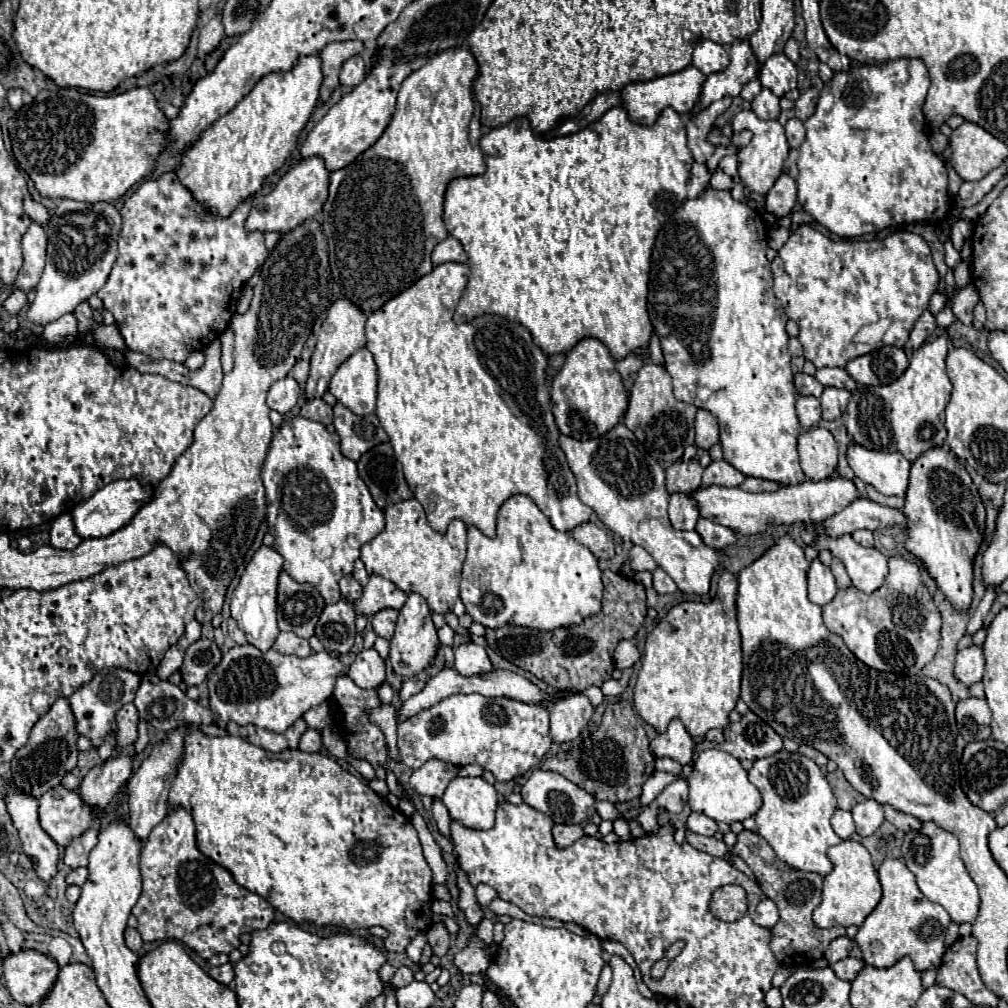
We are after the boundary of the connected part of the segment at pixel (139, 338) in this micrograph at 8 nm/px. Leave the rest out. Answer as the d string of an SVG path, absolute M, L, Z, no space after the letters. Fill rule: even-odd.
M175 172L163 174L159 180L143 182L121 208L123 228L119 236L119 258L105 286L97 292L109 310L129 350L143 352L153 360L169 358L185 362L195 350L205 350L209 342L217 340L227 328L237 310L243 284L255 274L259 264L269 256L263 234L247 232L245 218L249 214L249 202L241 202L231 216L215 218L209 216L181 186Z

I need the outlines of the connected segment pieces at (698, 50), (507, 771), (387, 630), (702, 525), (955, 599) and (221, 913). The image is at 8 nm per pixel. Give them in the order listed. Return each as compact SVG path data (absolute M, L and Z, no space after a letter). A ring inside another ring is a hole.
M711 40L697 42L693 50L693 66L699 68L703 74L721 72L727 68L727 64L729 64L729 54L725 46Z
M453 694L445 700L437 702L435 706L423 710L421 714L415 714L413 718L407 718L397 728L399 736L399 752L403 758L403 764L407 768L421 768L431 758L441 758L445 762L451 762L455 766L465 764L479 764L485 770L491 770L499 782L513 780L515 776L523 776L533 766L541 762L545 752L551 746L549 736L549 712L541 704L525 704L511 698L485 698L481 694Z
M381 610L373 616L371 624L373 624L373 630L377 636L383 636L383 638L393 638L393 630L395 630L395 622L397 622L397 610Z
M699 518L695 530L701 536L701 540L713 548L723 548L723 546L729 546L735 542L735 532L731 528L719 526L719 524L705 520L705 518Z
M947 446L927 450L911 464L903 512L909 530L905 532L907 550L923 560L929 574L955 608L967 610L973 596L973 558L985 530L985 506L965 466Z
M177 808L169 812L167 818L153 828L149 840L141 850L141 878L143 878L143 892L133 906L133 914L139 920L139 934L145 942L163 942L163 940L177 940L191 948L197 956L209 960L215 954L229 954L231 950L239 948L239 936L245 932L255 932L267 928L273 922L275 908L261 896L241 888L235 884L229 870L215 864L207 856L203 856L195 844L195 824L189 812Z

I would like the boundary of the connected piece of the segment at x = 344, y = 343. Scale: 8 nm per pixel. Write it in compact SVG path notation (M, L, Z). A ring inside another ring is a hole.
M339 298L331 304L329 312L327 312L327 318L321 326L321 332L319 332L319 340L317 340L317 346L313 350L313 356L311 356L311 374L309 374L309 380L303 384L303 392L307 398L319 398L323 396L323 392L327 390L329 386L329 380L331 376L335 374L335 370L353 354L357 352L359 348L365 346L365 322L367 322L367 314L355 306L353 302L349 302L347 298Z

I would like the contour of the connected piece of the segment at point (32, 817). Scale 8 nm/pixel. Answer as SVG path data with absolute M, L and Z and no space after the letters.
M9 786L5 794L7 810L13 818L13 824L19 830L19 838L23 842L25 854L33 860L33 868L43 880L51 880L57 874L59 850L57 844L47 836L47 832L39 826L37 818L37 800L17 786Z

